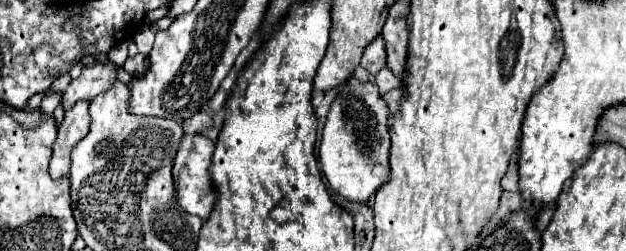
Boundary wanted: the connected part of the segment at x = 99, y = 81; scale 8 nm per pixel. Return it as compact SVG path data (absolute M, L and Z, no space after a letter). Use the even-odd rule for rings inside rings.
M95 64L93 68L83 68L81 76L75 78L69 88L65 90L63 94L63 100L61 100L61 106L63 110L71 110L79 100L85 100L85 102L91 102L95 96L99 96L101 92L107 92L113 82L117 80L115 76L115 64Z

